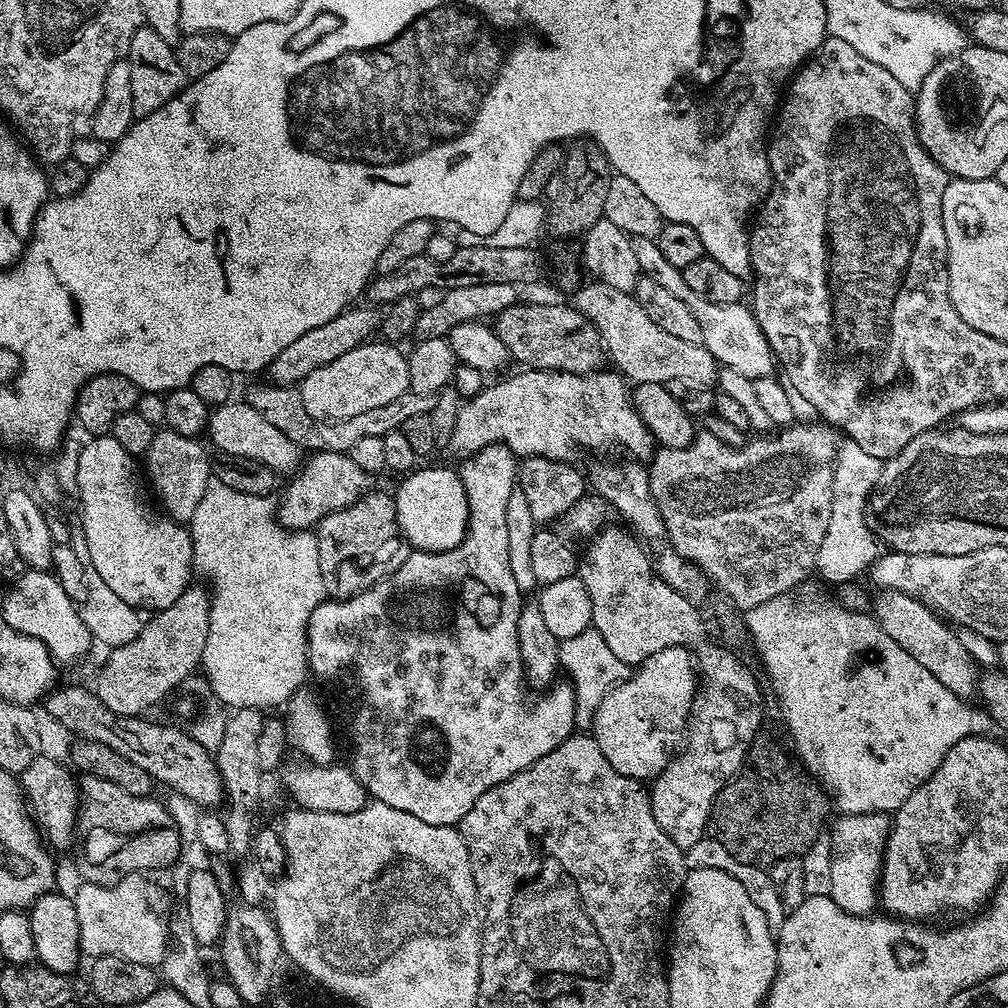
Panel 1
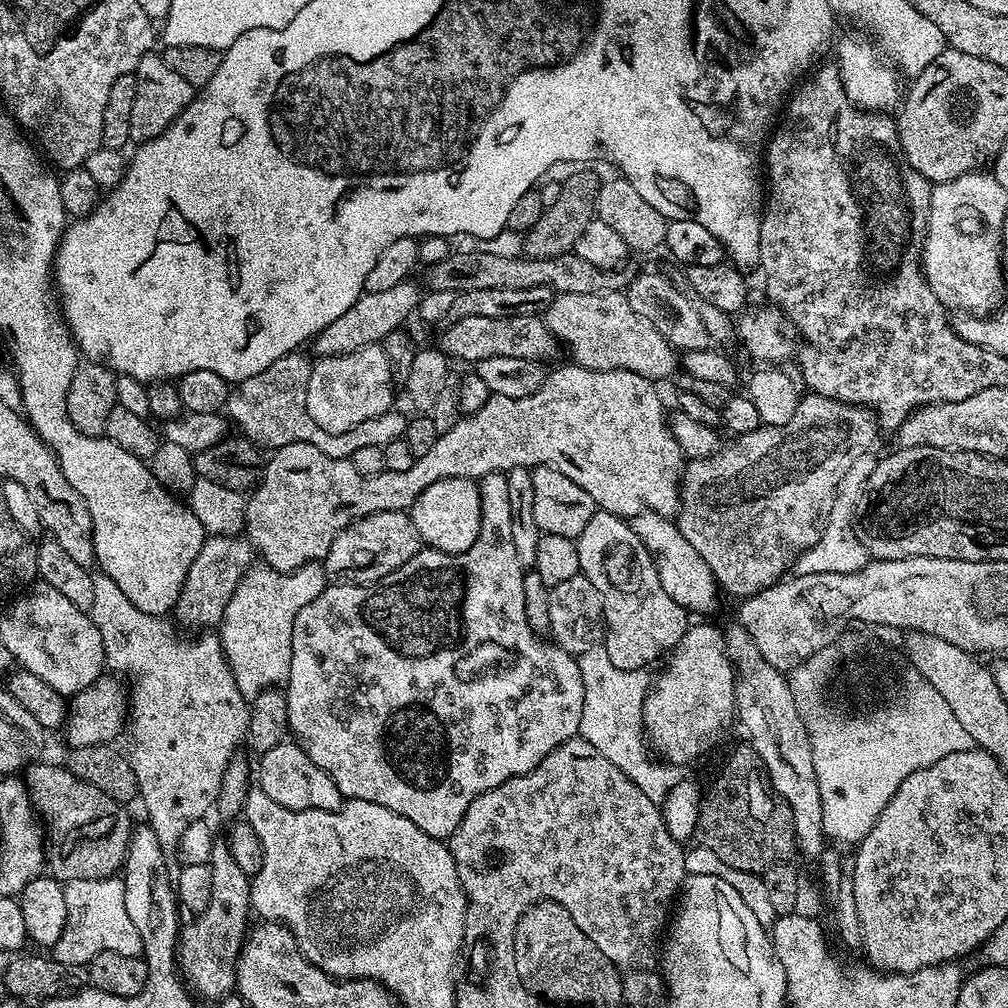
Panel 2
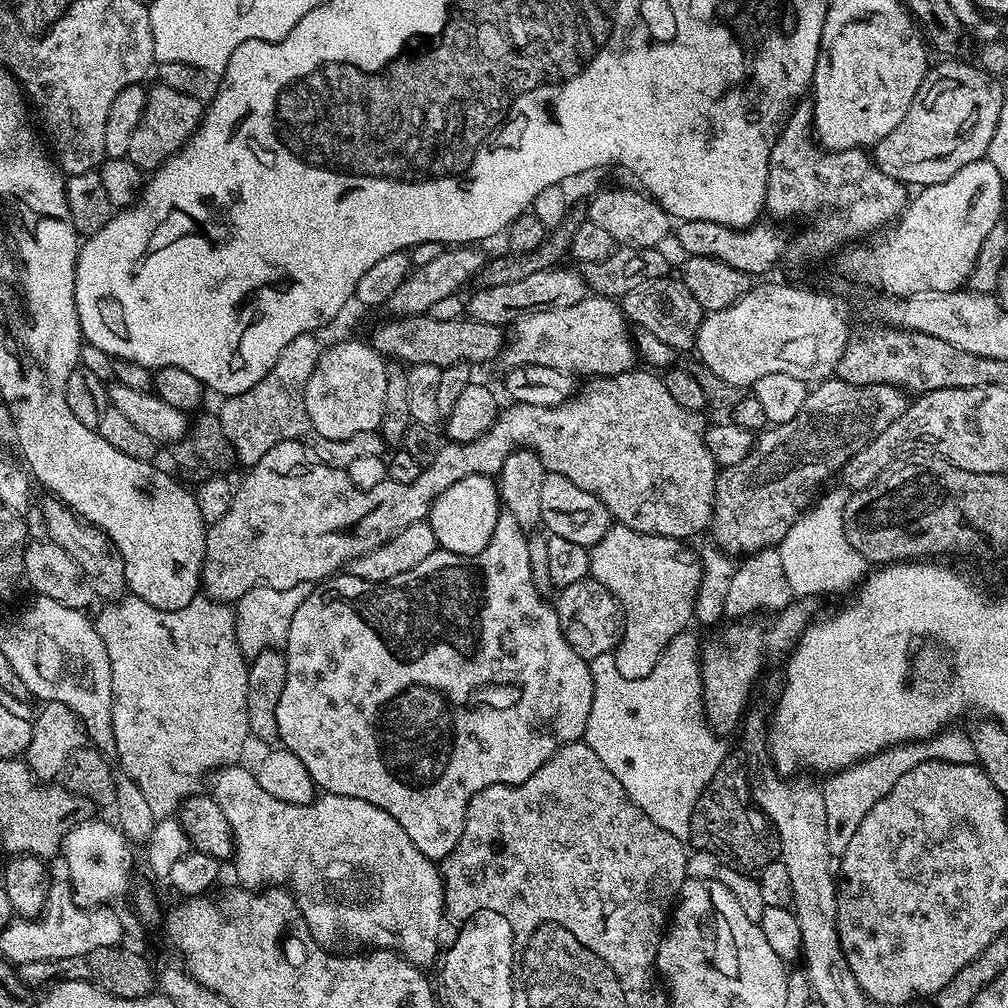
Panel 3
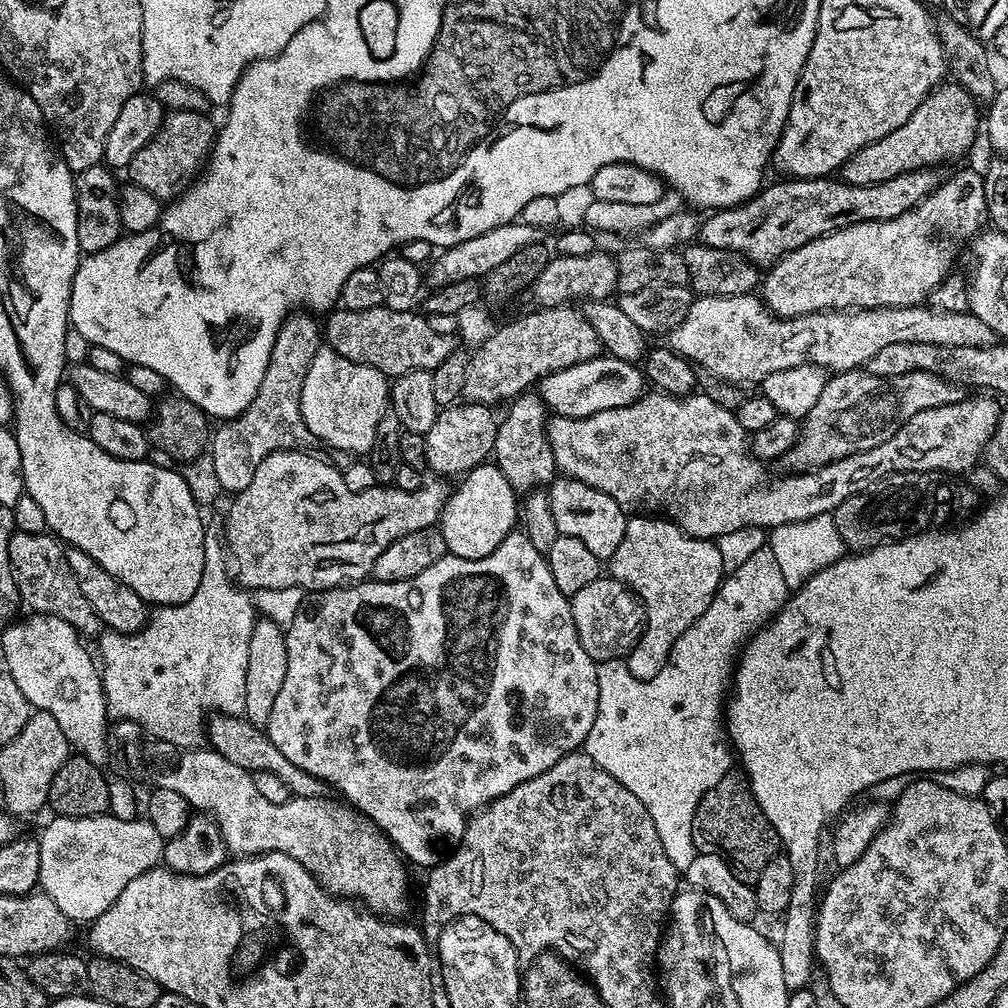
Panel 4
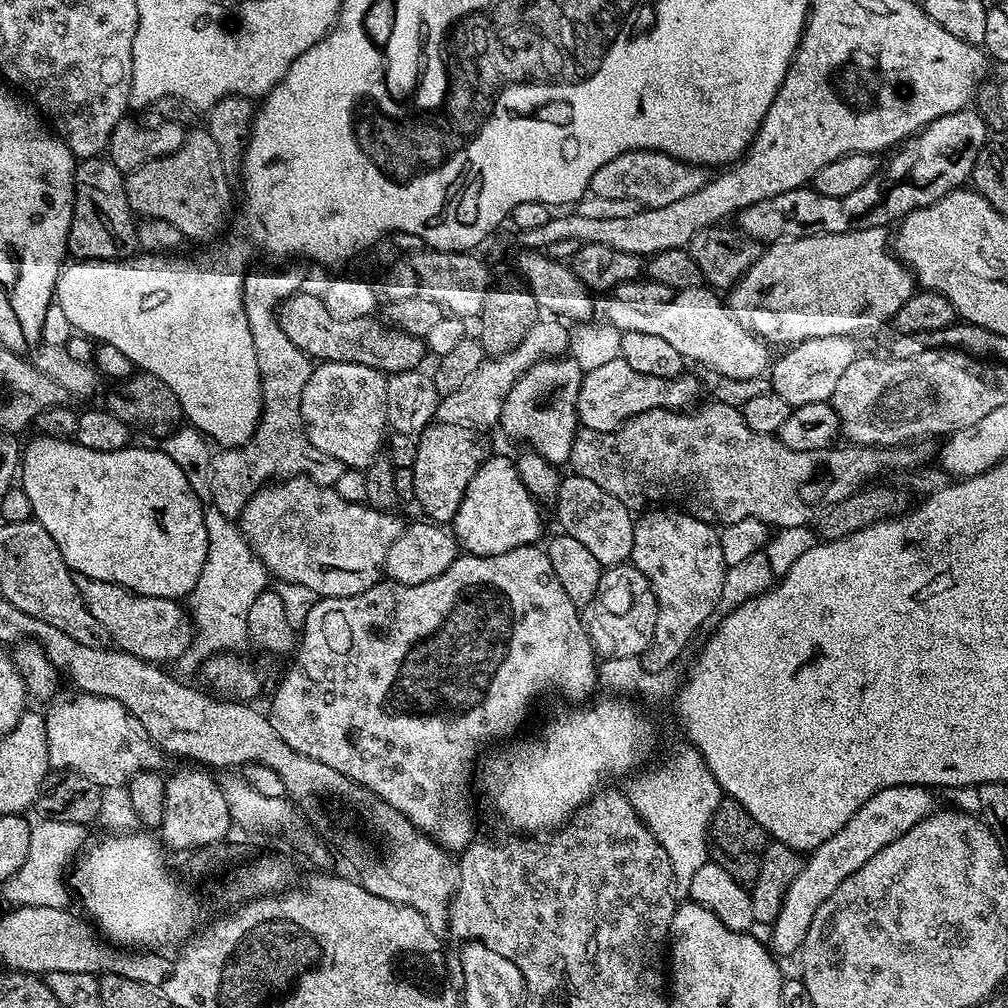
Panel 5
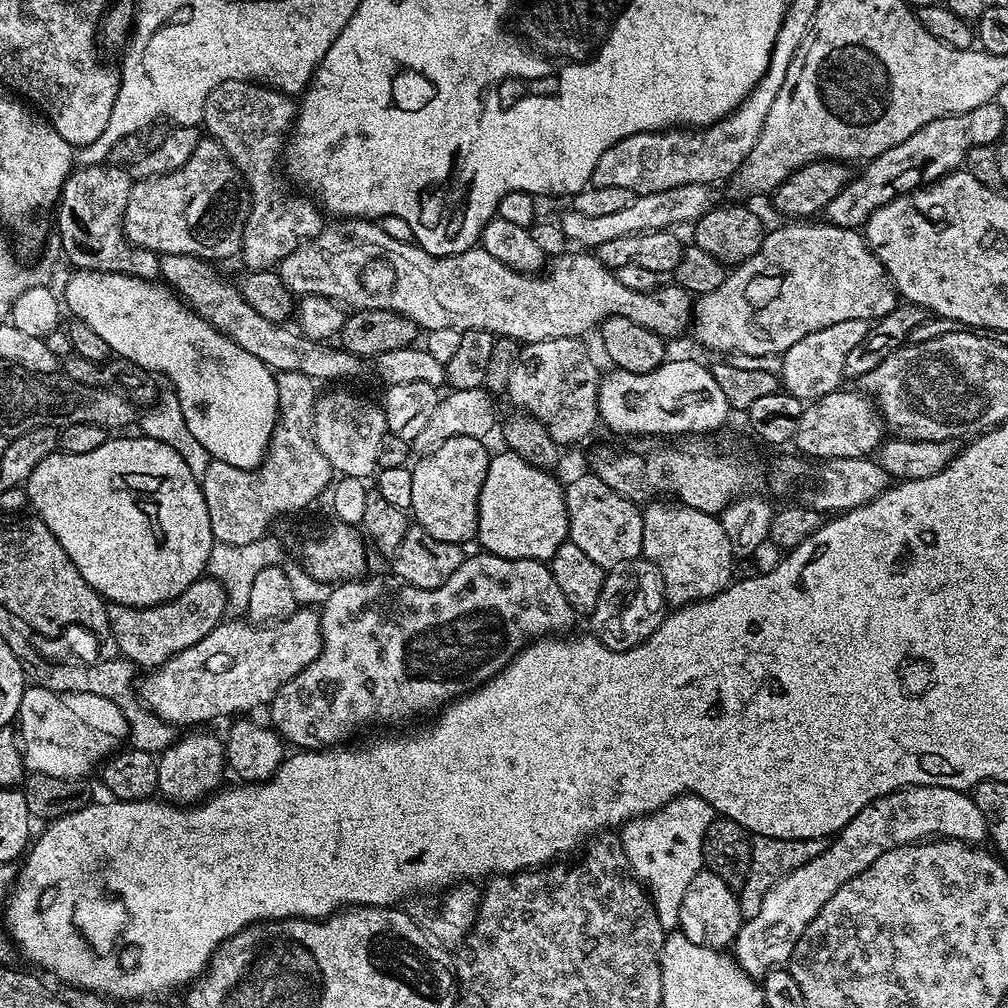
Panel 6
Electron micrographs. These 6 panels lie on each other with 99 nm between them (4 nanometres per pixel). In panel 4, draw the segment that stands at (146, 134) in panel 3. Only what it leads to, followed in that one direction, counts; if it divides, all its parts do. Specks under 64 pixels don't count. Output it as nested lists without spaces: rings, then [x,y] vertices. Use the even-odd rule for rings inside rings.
[[[172,110],[164,117],[164,124],[158,134],[128,164],[127,179],[131,183],[142,186],[161,202],[171,202],[197,179],[216,143],[217,125],[208,121],[209,117],[190,110]]]

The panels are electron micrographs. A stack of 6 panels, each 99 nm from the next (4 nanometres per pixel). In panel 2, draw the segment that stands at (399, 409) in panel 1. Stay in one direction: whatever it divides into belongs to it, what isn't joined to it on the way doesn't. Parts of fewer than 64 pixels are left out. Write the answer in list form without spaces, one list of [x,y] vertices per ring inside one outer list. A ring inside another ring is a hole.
[[[285,358],[274,362],[266,366],[262,374],[254,374],[254,378],[239,381],[229,391],[226,416],[235,427],[237,424],[244,431],[241,432],[243,439],[251,440],[264,450],[275,450],[294,442],[306,442],[318,446],[318,450],[322,450],[322,454],[330,454],[330,458],[346,460],[351,458],[354,450],[362,446],[378,446],[383,449],[390,442],[403,437],[409,417],[403,416],[399,410],[378,414],[378,418],[370,418],[366,422],[358,422],[358,426],[337,436],[322,430],[322,426],[310,418],[304,405],[306,372],[303,362],[296,359]]]

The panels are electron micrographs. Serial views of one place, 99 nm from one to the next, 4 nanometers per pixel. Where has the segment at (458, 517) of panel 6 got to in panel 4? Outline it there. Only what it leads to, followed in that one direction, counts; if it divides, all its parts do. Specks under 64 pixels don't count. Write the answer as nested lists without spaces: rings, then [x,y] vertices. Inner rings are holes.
[[[472,401],[457,402],[443,407],[436,415],[434,425],[424,434],[427,442],[428,468],[446,476],[463,476],[470,469],[485,463],[493,455],[499,424],[489,405]]]

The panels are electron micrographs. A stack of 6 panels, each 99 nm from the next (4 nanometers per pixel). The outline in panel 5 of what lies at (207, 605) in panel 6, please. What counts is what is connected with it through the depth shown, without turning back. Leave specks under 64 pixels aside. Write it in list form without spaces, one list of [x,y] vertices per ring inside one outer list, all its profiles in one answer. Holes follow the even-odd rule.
[[[76,576],[76,585],[94,618],[102,622],[109,641],[119,651],[134,654],[139,660],[147,660],[157,666],[167,665],[167,660],[176,660],[192,646],[194,629],[192,617],[170,598],[138,596],[135,592],[114,582],[102,582],[89,576]]]

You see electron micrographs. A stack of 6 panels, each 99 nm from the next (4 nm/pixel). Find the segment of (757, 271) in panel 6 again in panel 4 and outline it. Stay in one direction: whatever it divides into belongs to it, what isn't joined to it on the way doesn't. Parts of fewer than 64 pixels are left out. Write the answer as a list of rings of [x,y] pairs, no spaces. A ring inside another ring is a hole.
[[[956,172],[945,179],[916,208],[898,218],[882,222],[858,222],[828,236],[806,242],[798,250],[786,254],[767,269],[762,280],[762,299],[775,316],[805,316],[825,310],[851,310],[854,308],[905,308],[927,301],[930,293],[949,275],[952,256],[936,236],[949,236],[952,240],[971,241],[985,227],[988,203],[984,193],[984,177],[977,172]]]

